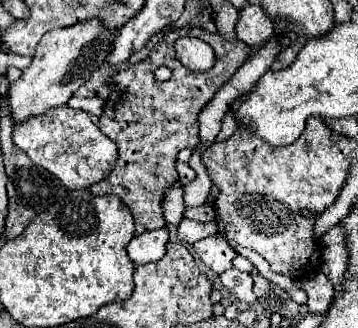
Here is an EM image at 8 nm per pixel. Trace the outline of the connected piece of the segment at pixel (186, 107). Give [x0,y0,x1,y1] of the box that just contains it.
[91,29,249,235]

